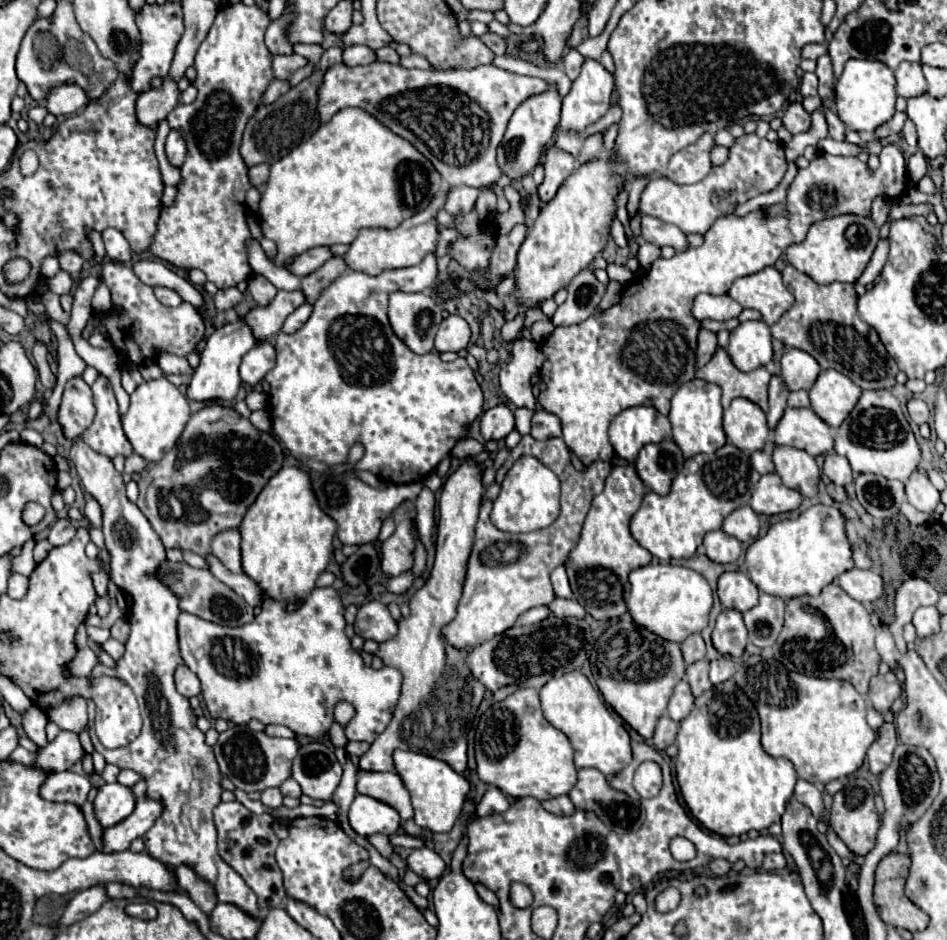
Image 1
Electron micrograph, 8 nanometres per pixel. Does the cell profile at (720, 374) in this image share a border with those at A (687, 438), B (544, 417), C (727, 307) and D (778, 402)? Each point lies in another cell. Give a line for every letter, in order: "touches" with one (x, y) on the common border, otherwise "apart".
A: touches (717, 386)
B: apart
C: apart
D: touches (767, 392)

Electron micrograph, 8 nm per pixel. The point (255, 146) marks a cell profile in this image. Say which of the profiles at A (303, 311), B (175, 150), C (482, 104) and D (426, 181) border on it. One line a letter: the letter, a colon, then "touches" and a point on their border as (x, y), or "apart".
A: apart
B: apart
C: touches (319, 91)
D: touches (296, 146)

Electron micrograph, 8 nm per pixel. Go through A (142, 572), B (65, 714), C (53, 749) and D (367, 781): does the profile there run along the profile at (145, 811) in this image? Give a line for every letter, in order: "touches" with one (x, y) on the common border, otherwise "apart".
A: touches (158, 816)
B: apart
C: apart
D: apart

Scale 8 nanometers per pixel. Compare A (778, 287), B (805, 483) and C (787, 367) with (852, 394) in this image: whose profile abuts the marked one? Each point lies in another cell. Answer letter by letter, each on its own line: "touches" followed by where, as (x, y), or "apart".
A: apart
B: apart
C: touches (816, 380)

